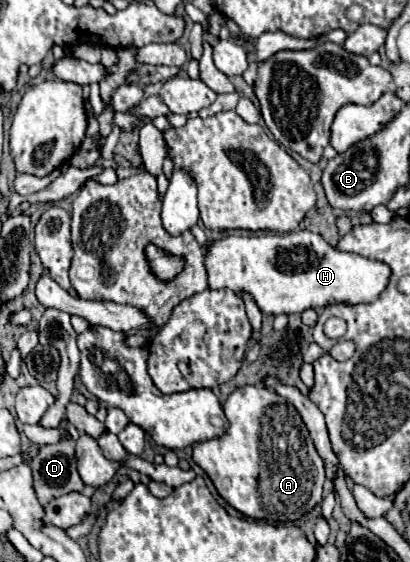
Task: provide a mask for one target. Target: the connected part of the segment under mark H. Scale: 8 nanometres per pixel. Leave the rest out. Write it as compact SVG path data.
M296 230L286 234L262 234L262 236L224 236L206 246L204 268L208 274L208 288L230 288L236 296L250 294L264 314L294 314L308 308L324 308L336 302L372 302L386 288L390 278L390 268L382 262L362 258L358 254L348 254L332 248L320 234L310 230Z

